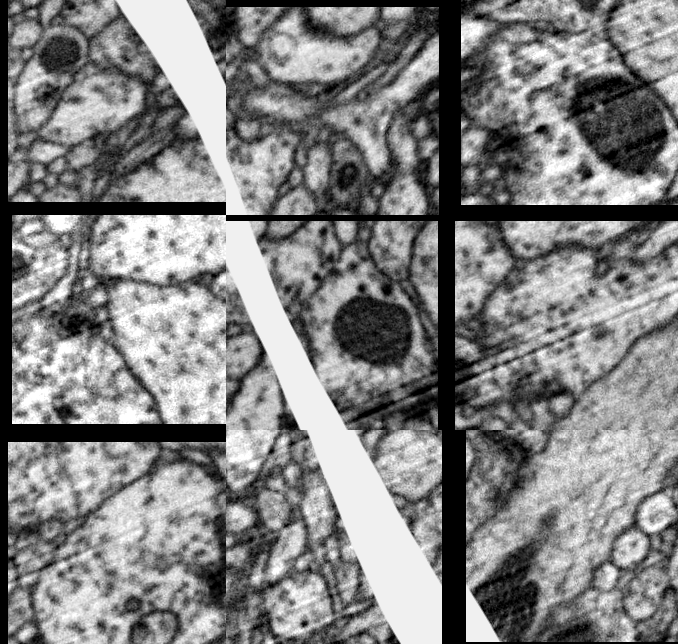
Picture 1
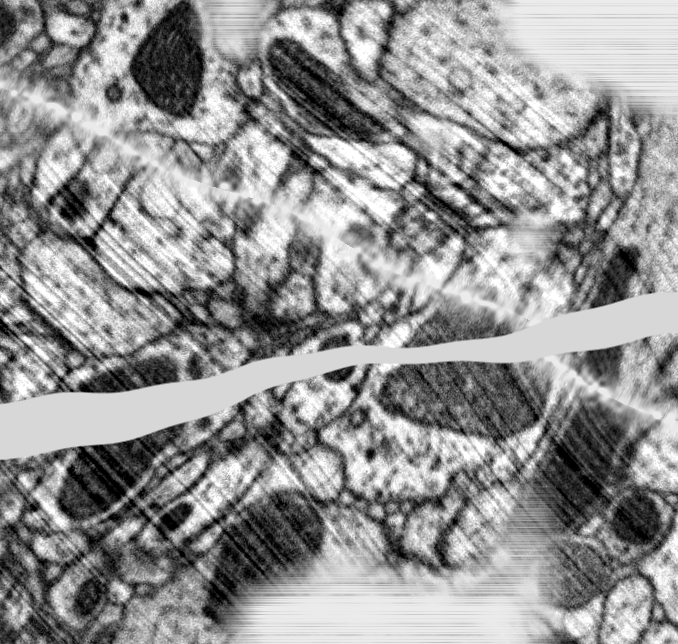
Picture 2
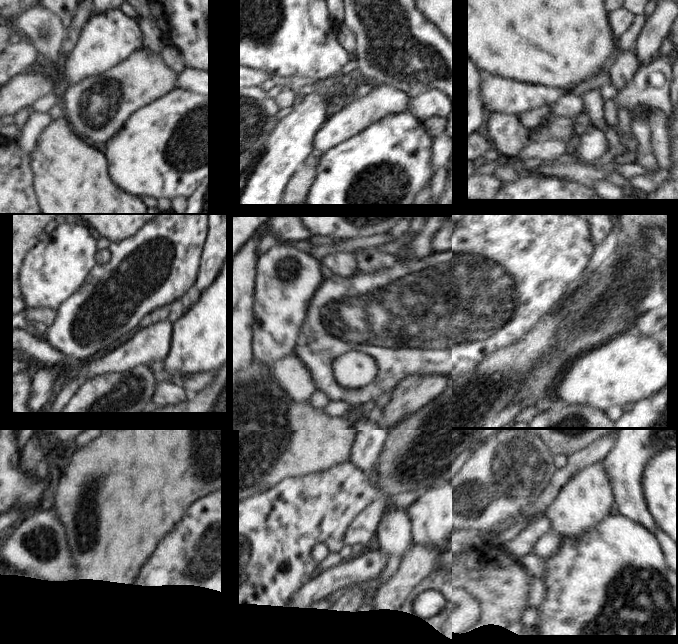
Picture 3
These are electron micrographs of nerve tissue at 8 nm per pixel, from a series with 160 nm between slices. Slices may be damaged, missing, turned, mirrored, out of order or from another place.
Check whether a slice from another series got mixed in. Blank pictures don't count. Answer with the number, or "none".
none

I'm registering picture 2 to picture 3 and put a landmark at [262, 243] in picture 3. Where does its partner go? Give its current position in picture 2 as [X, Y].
[298, 322]

